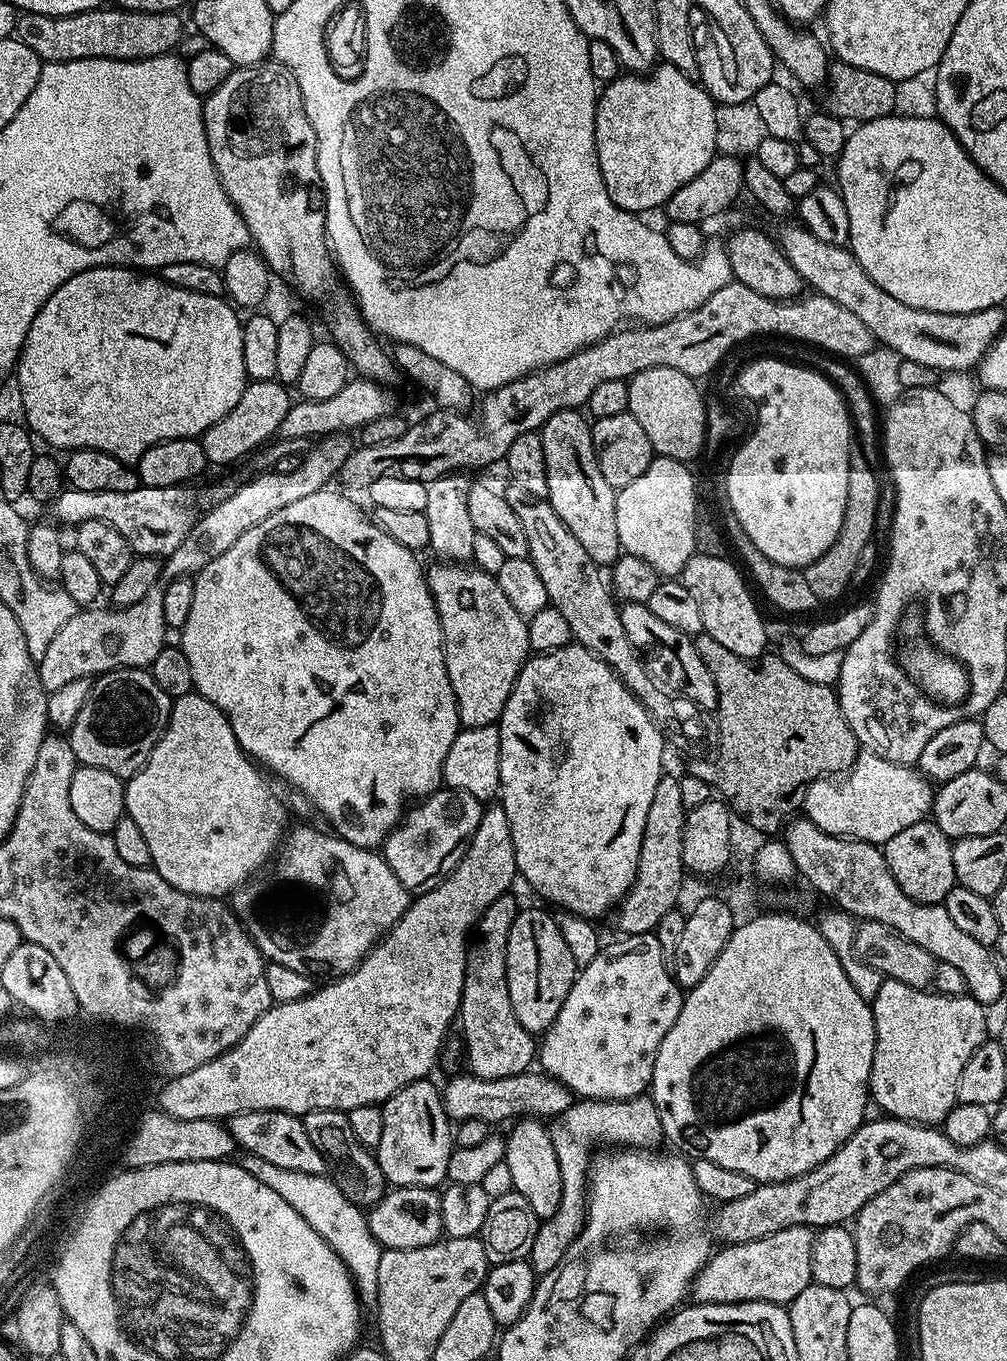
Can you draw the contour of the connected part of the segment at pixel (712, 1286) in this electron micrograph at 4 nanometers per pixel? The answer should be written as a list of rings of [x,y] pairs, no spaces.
[[[790,1226],[766,1238],[745,1244],[728,1244],[720,1254],[713,1255],[703,1269],[703,1299],[709,1304],[741,1304],[747,1300],[765,1300],[785,1306],[791,1304],[808,1284],[813,1283],[813,1239],[813,1229]]]

